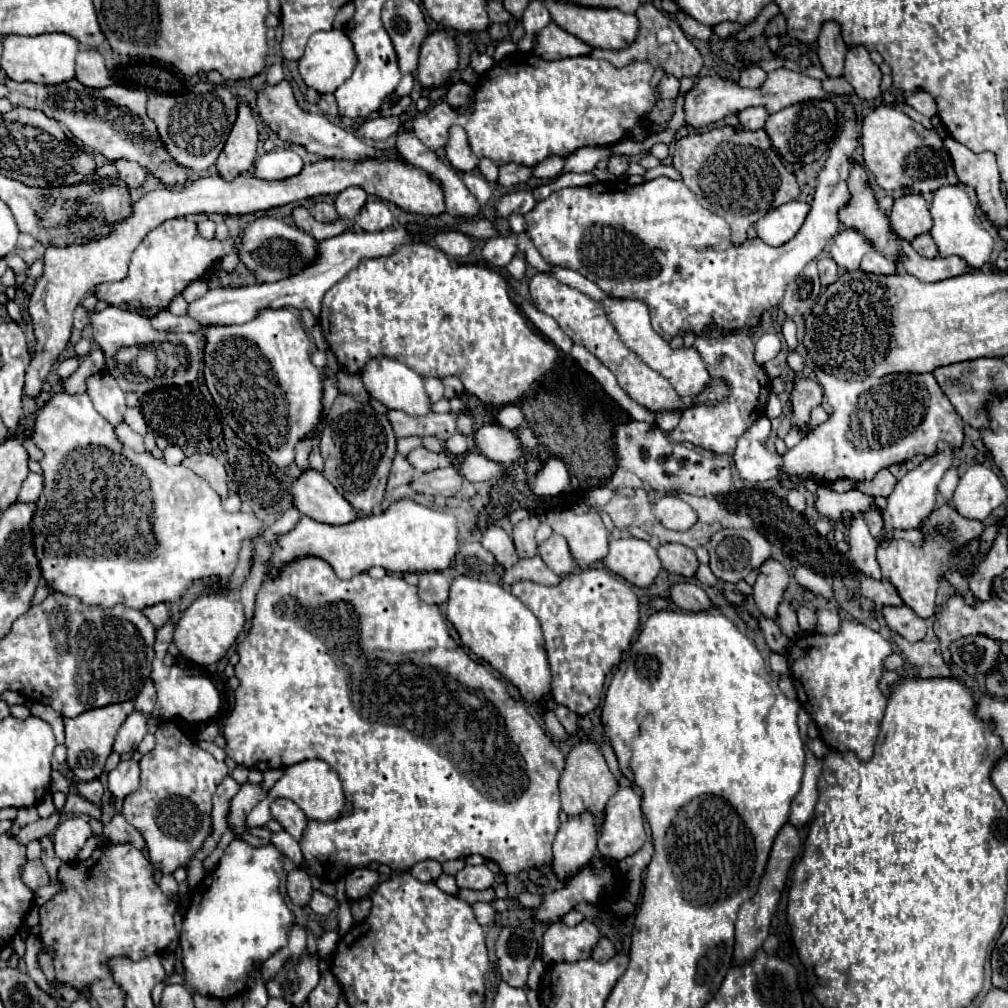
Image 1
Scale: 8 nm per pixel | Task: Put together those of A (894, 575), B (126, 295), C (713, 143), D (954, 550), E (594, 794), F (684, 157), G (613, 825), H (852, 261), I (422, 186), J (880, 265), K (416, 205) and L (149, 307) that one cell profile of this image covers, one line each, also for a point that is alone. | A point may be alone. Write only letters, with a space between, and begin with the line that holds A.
A D
B L
C F
E
G
H
I K
J

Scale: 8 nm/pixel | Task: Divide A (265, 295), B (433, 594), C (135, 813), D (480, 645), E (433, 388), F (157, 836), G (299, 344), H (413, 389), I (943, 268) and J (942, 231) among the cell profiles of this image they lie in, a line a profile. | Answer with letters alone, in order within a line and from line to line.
A
B
C F
D
E
G
H
I
J

